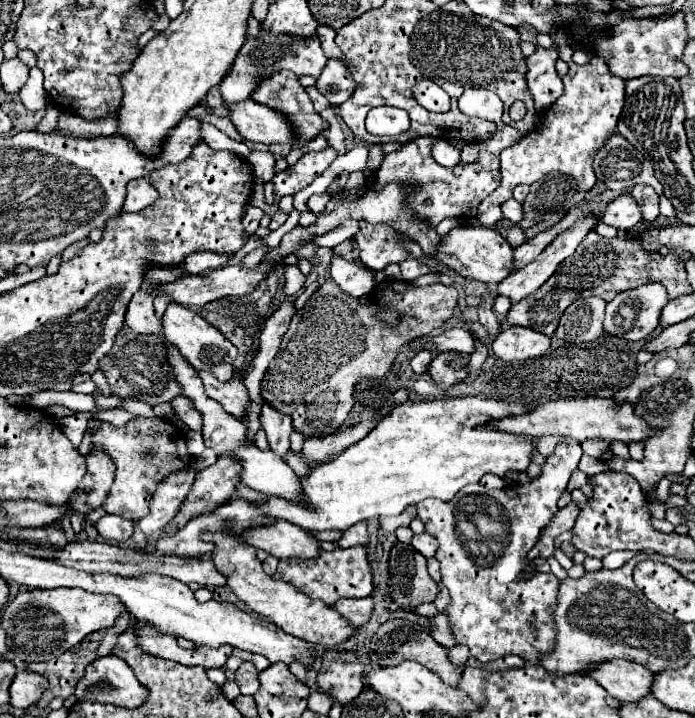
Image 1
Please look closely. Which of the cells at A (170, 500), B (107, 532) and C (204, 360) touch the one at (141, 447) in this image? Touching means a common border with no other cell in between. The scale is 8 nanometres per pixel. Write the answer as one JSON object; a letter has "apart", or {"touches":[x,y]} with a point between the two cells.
{"A":{"touches":[157,488]},"B":{"touches":[122,517]},"C":"apart"}

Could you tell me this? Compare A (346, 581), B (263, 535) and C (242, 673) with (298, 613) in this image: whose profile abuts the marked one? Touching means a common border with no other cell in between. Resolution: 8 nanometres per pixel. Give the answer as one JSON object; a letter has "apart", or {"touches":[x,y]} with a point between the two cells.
{"A":{"touches":[302,591]},"B":{"touches":[249,544]},"C":"apart"}

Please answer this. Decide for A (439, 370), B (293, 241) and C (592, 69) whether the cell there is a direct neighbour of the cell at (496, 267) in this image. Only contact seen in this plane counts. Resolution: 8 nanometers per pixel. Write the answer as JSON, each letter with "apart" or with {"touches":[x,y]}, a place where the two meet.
{"A":"apart","B":{"touches":[438,246]},"C":{"touches":[488,226]}}

